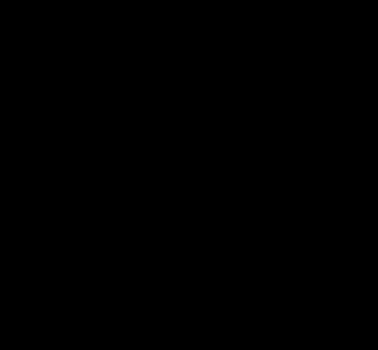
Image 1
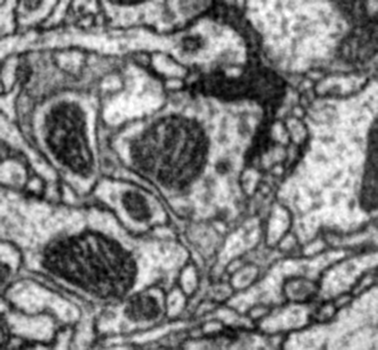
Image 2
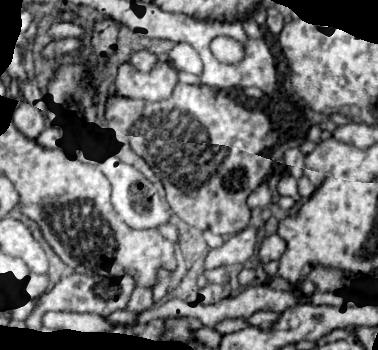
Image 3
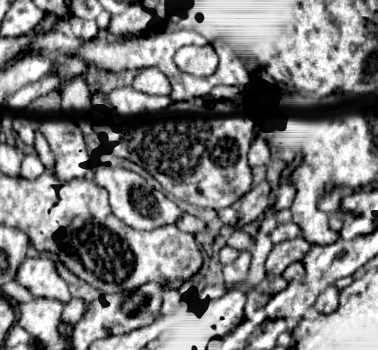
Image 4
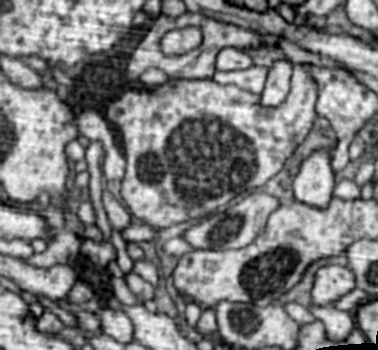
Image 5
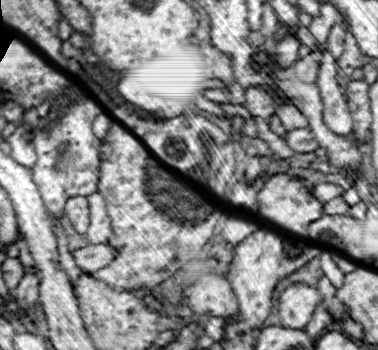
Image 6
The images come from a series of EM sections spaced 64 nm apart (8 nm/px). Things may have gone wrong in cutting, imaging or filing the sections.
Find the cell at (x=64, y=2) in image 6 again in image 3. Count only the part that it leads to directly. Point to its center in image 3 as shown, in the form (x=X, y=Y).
(x=354, y=134)

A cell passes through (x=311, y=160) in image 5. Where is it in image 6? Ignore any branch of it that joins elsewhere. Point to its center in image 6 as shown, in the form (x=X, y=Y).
(x=210, y=295)

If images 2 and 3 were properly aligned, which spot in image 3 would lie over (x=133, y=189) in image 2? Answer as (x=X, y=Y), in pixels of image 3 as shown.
(x=141, y=172)

